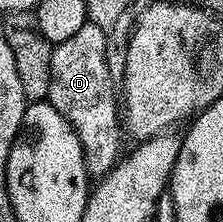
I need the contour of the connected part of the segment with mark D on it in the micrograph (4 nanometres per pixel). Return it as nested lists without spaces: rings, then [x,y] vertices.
[[[86,22],[71,40],[53,47],[49,101],[77,130],[83,146],[83,160],[90,179],[100,180],[122,157],[123,118],[119,113],[119,94],[107,68],[107,40],[94,22]]]

